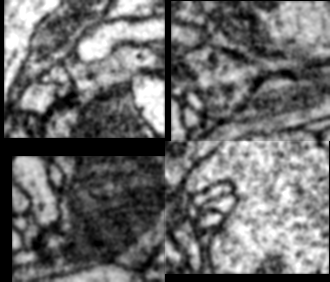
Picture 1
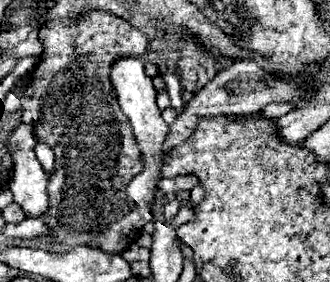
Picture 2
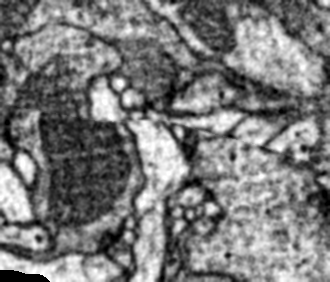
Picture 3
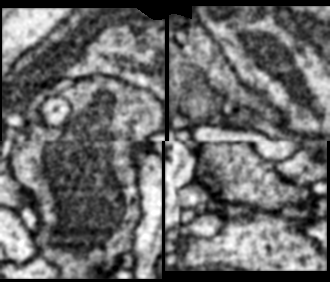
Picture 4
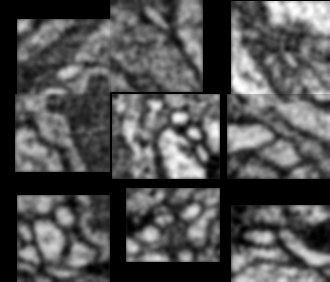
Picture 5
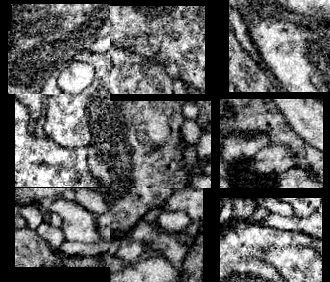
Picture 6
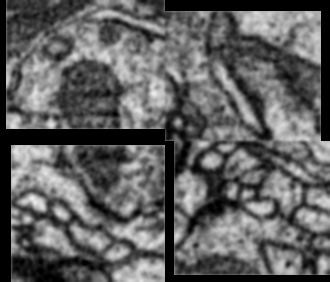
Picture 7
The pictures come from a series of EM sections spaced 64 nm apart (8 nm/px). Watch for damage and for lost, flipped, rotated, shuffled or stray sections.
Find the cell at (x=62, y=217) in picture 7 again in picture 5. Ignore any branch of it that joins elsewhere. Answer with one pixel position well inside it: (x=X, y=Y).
(x=65, y=215)

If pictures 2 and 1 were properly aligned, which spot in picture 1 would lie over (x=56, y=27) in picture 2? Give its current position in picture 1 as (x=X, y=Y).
(x=80, y=57)

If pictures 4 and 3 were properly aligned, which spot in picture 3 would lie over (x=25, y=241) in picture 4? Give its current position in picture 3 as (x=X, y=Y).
(x=29, y=211)

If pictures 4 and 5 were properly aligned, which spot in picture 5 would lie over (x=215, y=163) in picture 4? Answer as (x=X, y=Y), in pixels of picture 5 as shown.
(x=231, y=169)

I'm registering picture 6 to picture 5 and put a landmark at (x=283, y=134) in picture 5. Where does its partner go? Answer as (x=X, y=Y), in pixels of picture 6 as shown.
(x=287, y=132)

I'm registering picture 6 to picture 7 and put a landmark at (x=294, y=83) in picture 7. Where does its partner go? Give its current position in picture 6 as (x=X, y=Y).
(x=328, y=60)

